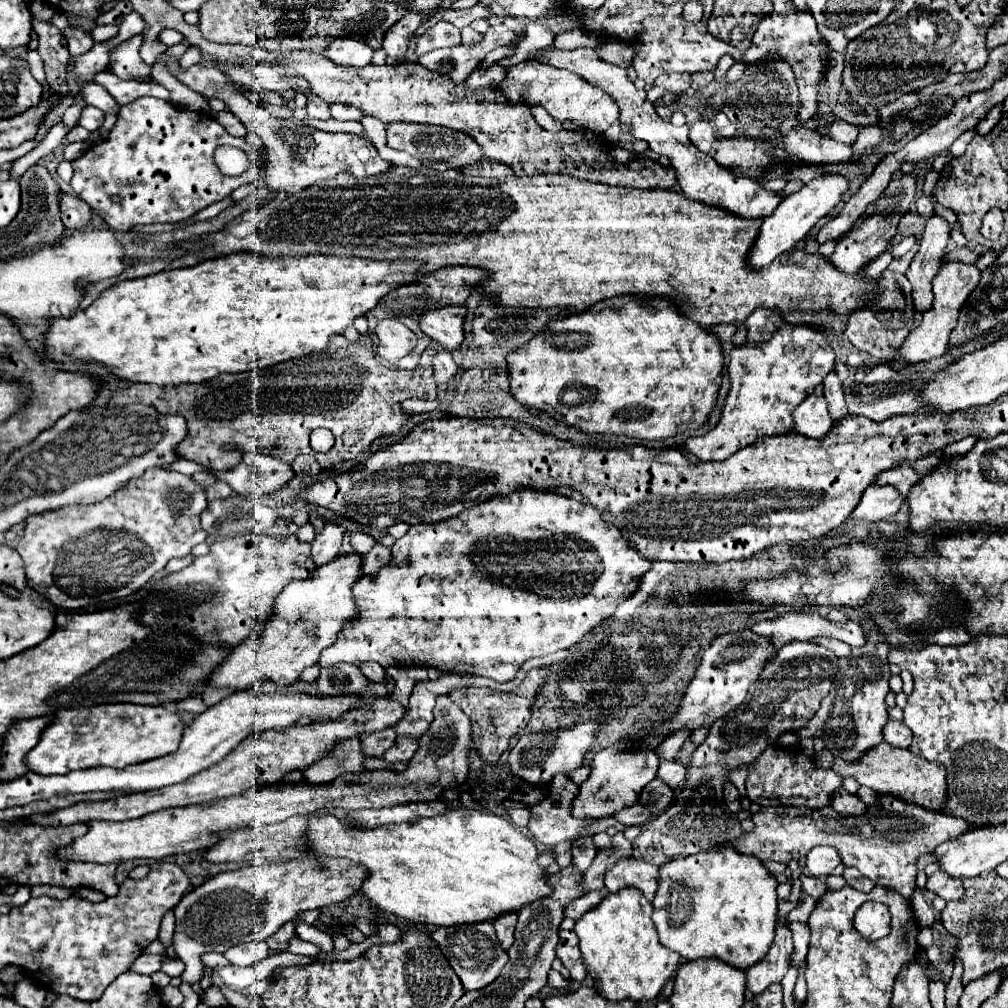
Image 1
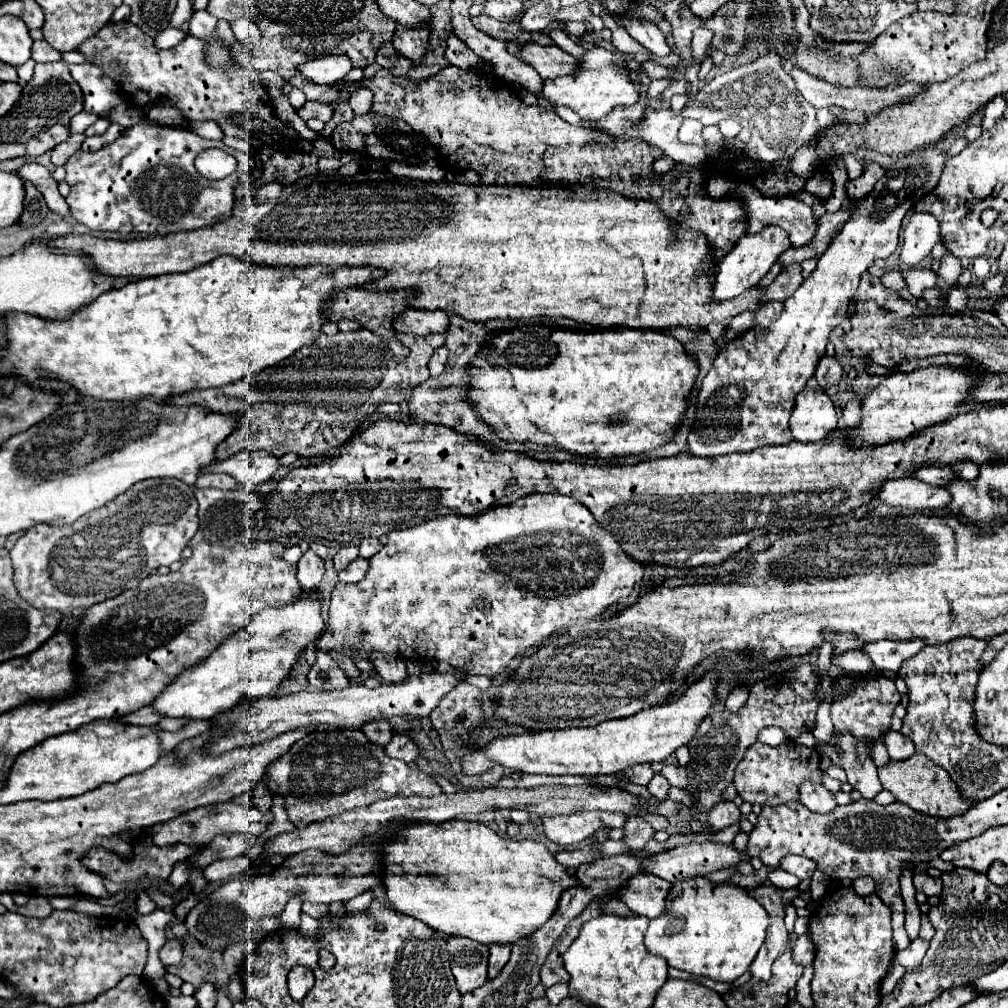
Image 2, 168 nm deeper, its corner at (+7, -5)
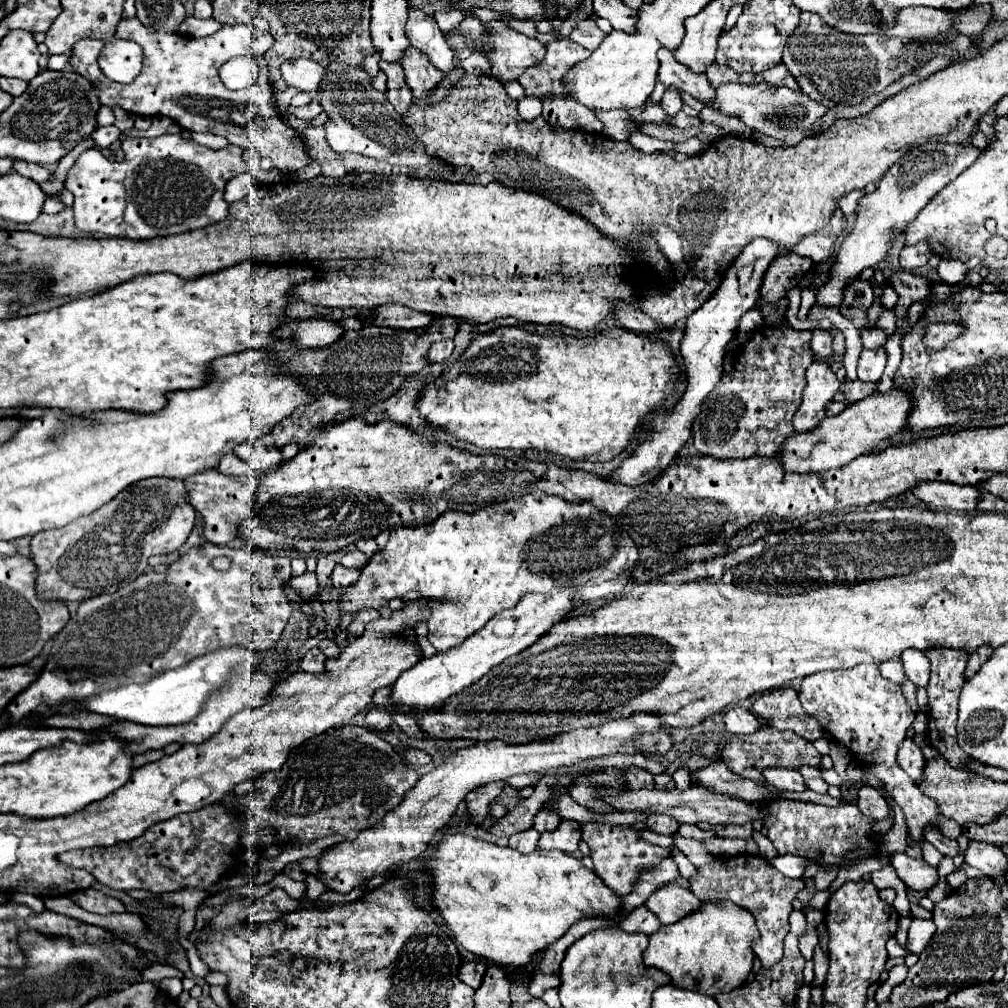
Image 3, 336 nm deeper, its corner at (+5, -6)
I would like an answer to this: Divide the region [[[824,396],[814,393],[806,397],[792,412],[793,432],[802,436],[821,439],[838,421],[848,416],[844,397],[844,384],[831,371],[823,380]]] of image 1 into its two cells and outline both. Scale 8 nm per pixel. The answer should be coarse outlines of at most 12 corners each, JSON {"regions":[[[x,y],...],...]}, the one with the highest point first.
{"regions":[[[834,371],[825,376],[824,398],[834,425],[848,416],[842,384]],[[824,396],[795,407],[793,432],[821,439],[834,426]]]}

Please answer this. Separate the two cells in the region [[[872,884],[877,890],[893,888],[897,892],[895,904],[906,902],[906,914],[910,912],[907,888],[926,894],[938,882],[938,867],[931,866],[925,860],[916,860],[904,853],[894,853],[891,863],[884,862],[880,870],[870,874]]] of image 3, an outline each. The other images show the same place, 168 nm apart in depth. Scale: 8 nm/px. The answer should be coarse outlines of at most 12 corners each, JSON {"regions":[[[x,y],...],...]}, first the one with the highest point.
{"regions":[[[894,853],[901,882],[926,894],[938,882],[938,867]],[[891,863],[870,874],[877,890],[893,888],[895,904],[906,902],[906,914],[911,914],[907,886],[901,882]]]}

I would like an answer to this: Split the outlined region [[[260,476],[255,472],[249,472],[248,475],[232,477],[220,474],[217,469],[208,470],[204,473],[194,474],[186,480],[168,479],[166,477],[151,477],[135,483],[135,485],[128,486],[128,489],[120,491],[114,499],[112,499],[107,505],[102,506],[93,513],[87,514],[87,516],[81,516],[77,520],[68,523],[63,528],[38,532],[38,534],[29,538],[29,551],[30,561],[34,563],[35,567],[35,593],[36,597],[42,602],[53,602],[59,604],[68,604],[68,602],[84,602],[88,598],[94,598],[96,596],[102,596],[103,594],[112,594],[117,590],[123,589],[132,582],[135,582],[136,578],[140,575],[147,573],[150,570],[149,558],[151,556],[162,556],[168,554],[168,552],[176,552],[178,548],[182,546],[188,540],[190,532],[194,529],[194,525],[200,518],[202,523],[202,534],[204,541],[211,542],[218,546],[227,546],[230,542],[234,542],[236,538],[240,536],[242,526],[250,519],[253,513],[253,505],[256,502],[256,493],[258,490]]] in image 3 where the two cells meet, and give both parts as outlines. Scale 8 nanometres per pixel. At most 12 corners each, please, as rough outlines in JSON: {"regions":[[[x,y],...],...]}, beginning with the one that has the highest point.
{"regions":[[[260,476],[184,480],[204,541],[227,546],[254,515]],[[151,477],[29,538],[35,593],[112,594],[198,520],[183,480]]]}

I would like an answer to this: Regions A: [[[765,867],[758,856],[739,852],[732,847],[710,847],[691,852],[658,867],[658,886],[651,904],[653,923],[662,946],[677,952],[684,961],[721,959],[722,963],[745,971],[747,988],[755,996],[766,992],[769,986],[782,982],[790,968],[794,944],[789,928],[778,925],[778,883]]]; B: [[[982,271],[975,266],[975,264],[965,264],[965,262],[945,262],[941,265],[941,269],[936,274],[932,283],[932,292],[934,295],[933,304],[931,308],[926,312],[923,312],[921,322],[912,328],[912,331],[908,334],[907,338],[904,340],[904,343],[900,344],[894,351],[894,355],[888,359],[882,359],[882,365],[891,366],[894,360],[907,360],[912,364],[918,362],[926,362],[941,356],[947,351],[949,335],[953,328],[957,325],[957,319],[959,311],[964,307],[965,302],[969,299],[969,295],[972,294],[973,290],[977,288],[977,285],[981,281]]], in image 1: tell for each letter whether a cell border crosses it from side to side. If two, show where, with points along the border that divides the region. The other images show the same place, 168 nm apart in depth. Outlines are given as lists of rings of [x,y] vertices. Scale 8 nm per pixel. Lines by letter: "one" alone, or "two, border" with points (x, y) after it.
A: two, border (777, 924), (773, 939), (765, 955), (744, 970)
B: one

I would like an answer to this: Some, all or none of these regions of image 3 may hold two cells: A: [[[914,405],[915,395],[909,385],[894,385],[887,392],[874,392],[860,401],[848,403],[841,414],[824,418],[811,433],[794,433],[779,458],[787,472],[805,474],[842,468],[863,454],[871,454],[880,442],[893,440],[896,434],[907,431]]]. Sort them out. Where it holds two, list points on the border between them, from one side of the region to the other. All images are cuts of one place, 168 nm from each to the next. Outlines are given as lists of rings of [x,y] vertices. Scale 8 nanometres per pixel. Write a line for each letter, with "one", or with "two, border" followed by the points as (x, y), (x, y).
A: one

